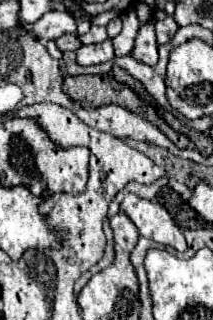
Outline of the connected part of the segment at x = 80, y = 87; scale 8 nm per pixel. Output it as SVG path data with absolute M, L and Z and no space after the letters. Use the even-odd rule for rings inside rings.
M81 75L81 77L67 77L67 79L63 81L63 91L65 91L73 101L79 101L85 109L95 109L95 107L103 107L103 105L121 105L121 107L129 109L131 113L141 115L143 119L147 119L149 123L153 123L153 125L155 125L159 131L163 131L163 133L167 135L167 139L171 139L179 149L187 149L187 147L189 147L189 139L187 139L185 135L173 131L173 129L155 113L153 107L141 103L141 99L139 99L129 87L117 83L111 75Z

